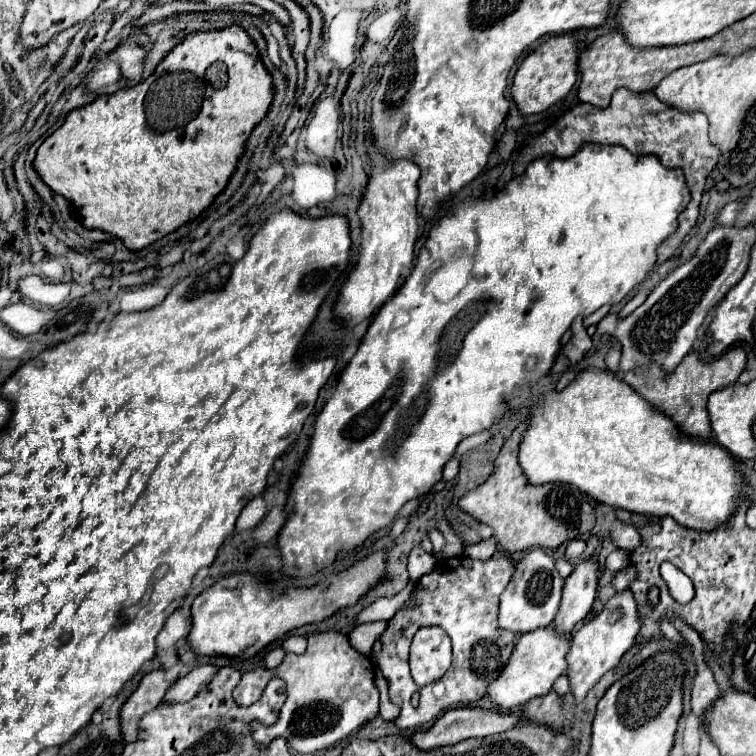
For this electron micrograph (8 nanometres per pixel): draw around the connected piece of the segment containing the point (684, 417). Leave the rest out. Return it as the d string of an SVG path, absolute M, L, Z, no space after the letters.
M733 348L727 354L711 360L701 362L695 354L687 354L679 368L673 374L667 374L654 362L645 364L624 374L623 380L632 388L635 388L655 410L669 416L681 432L687 436L699 436L699 438L711 438L711 426L709 426L709 414L707 414L707 398L711 392L735 384L739 374L745 368L745 352L743 348Z

